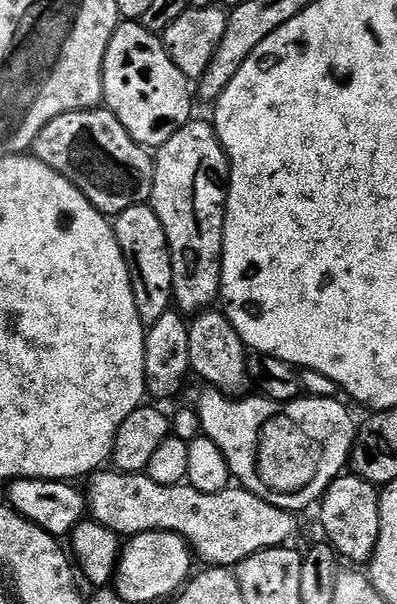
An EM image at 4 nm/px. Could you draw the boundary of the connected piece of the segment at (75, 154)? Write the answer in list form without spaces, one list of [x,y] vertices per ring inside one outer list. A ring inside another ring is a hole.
[[[107,108],[75,110],[60,114],[35,131],[32,140],[31,153],[34,157],[45,162],[50,168],[54,168],[54,172],[66,176],[66,180],[70,180],[70,184],[74,184],[74,188],[78,188],[78,192],[82,192],[82,196],[86,196],[86,200],[90,200],[90,204],[94,204],[105,216],[115,216],[126,207],[133,205],[137,201],[136,193],[143,186],[145,189],[149,181],[149,151],[136,142],[130,136],[130,132],[126,132],[126,128],[122,128],[118,116],[114,116]]]

